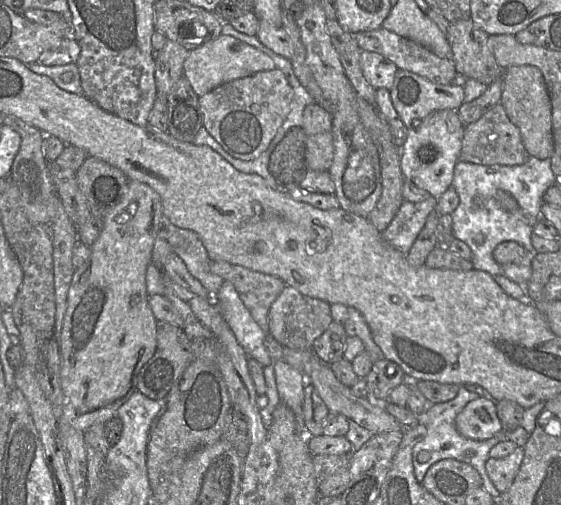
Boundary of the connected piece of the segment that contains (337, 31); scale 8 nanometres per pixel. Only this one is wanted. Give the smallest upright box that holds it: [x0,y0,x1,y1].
[326,19,376,105]

